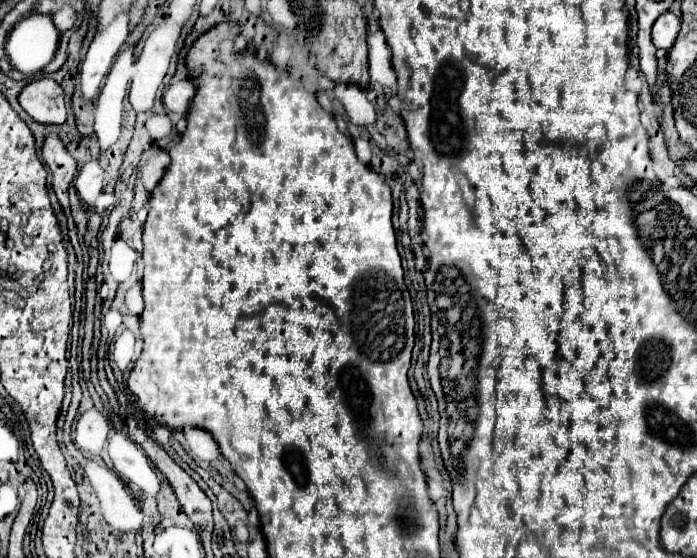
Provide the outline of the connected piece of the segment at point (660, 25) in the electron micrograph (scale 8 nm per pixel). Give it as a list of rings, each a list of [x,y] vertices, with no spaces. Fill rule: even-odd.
[[[664,12],[652,26],[652,42],[656,48],[670,50],[680,32],[680,18],[672,12]]]

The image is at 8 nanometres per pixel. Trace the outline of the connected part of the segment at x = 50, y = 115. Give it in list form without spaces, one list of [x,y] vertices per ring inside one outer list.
[[[40,78],[30,82],[18,96],[22,108],[40,124],[64,124],[66,102],[64,90],[52,78]]]

